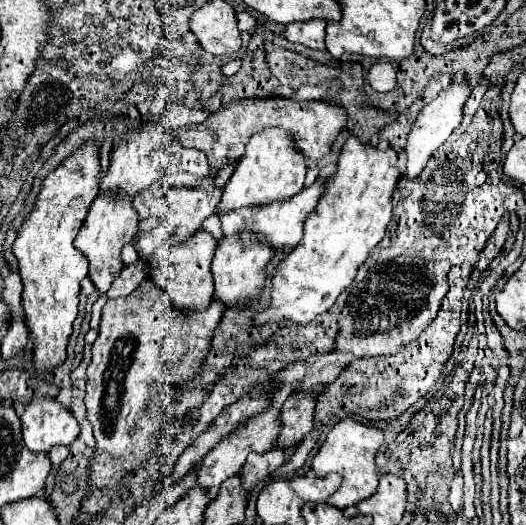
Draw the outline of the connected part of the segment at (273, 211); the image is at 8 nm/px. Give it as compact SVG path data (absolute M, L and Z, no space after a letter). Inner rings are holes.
M318 178L314 180L310 186L304 186L298 194L286 198L286 200L278 200L278 202L270 202L266 206L252 206L252 208L238 208L238 210L230 210L226 214L220 216L222 222L222 232L224 234L232 234L232 232L240 232L244 228L260 232L266 240L272 242L274 252L278 250L286 250L288 246L296 246L302 240L304 234L304 222L308 218L310 212L314 212L314 208L318 206L320 198L326 192L326 180Z

